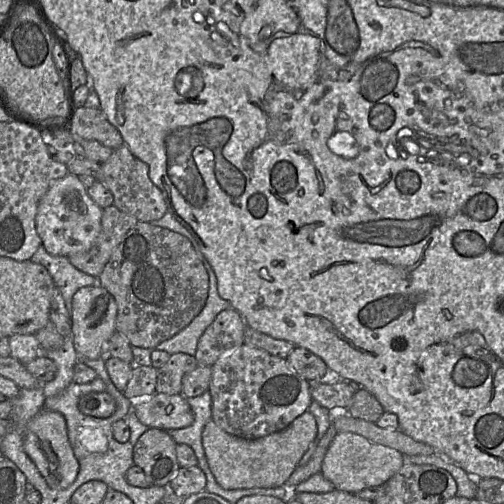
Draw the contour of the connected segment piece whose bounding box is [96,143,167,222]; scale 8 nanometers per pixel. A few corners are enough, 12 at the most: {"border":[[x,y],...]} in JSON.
{"border":[[124,143],[96,181],[114,206],[140,222],[167,213],[148,165]]}

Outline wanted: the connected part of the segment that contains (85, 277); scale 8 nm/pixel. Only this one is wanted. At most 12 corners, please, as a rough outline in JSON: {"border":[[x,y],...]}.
{"border":[[42,245],[30,260],[48,270],[65,300],[99,277],[78,270],[67,256],[52,255]]}

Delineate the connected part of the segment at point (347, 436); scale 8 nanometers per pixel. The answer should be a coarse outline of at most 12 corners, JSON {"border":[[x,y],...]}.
{"border":[[337,432],[320,472],[355,494],[385,484],[405,456]]}

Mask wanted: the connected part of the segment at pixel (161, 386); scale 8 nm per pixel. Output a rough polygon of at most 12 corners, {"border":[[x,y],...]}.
{"border":[[171,354],[157,369],[156,392],[181,394],[194,356]]}

